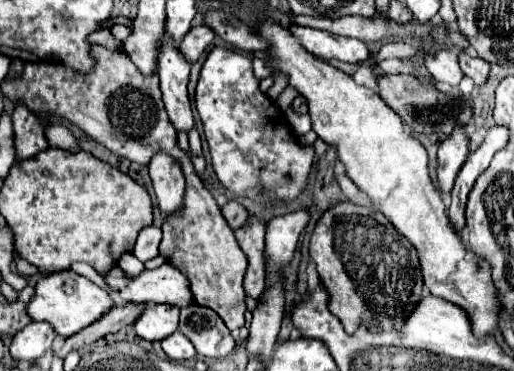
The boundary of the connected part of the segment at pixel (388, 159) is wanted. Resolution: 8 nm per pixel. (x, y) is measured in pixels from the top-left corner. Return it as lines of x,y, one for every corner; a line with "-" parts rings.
262,19
256,31
272,45
270,55
274,55
276,61
268,61
268,65
284,71
290,77
290,85
308,99
312,129
320,139
336,147
338,159
346,167
346,175
366,191
376,209
414,243
420,253
426,289
466,309
474,335
494,335
498,329
498,305
494,303
494,287
490,287
490,271
486,271
486,267
476,267
478,259
470,255
460,235
450,227
440,191
436,191
430,181
428,157
422,143
404,131
398,115
386,107
376,91
356,85
344,71
310,55
280,23

